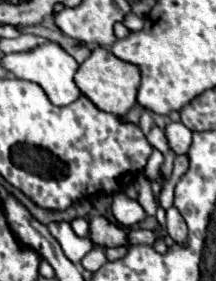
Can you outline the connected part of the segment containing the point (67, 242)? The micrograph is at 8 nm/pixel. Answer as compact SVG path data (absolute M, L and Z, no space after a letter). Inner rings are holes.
M52 222L52 224L48 224L48 230L62 246L64 256L74 264L80 264L84 254L88 254L94 248L92 240L76 236L76 232L72 230L72 226L68 222Z

